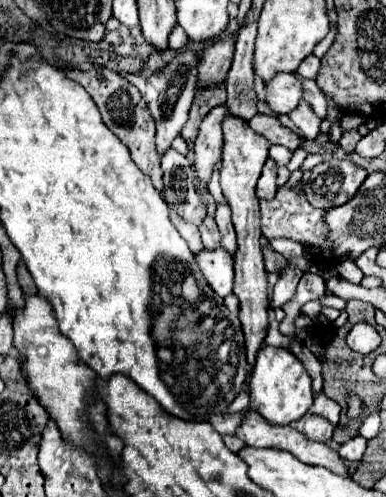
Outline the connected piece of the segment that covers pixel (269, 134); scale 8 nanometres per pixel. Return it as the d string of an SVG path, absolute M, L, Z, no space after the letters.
M254 115L250 121L250 127L264 135L272 145L284 145L288 149L296 149L300 145L300 139L294 131L290 131L288 127L284 127L276 117L270 117L270 115Z

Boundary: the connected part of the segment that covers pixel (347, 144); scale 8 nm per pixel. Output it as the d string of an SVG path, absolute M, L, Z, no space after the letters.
M350 129L350 131L344 131L344 133L342 133L340 147L342 147L346 153L352 153L358 141L360 141L360 133L358 133L356 129Z

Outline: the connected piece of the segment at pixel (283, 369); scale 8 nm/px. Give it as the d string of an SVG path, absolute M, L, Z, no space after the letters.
M262 345L262 349L256 355L248 389L250 405L254 405L254 409L272 425L290 425L292 421L298 421L302 415L308 413L314 401L310 375L302 367L302 363L284 347Z

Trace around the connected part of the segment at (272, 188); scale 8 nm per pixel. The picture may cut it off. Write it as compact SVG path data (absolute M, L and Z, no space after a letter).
M268 159L264 169L262 169L262 177L258 179L258 185L256 185L256 195L260 199L270 199L270 197L276 195L276 191L278 191L278 187L276 187L276 177L278 177L276 171L278 171L276 163L272 159Z

